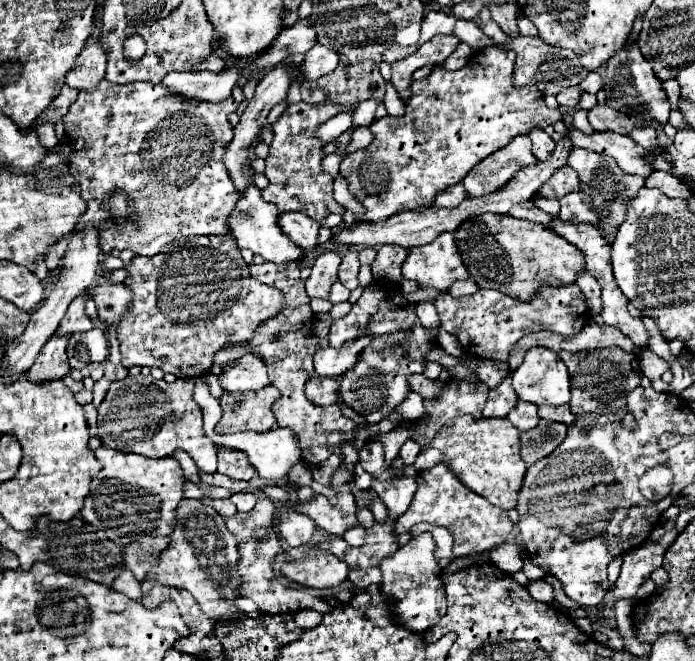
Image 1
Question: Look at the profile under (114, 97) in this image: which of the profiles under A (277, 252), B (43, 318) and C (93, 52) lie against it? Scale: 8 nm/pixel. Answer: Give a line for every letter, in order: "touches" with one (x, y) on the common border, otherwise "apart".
A: touches (229, 214)
B: touches (98, 235)
C: touches (94, 89)

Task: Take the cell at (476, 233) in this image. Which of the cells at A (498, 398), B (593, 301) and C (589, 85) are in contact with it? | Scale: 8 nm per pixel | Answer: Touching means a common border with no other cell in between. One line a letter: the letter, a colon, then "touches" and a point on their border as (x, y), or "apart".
A: apart
B: touches (577, 274)
C: apart

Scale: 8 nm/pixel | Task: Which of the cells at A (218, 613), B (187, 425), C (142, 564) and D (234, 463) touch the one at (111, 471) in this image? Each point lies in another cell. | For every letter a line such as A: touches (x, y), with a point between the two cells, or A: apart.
A: touches (174, 516)
B: touches (136, 453)
C: touches (151, 535)
D: apart

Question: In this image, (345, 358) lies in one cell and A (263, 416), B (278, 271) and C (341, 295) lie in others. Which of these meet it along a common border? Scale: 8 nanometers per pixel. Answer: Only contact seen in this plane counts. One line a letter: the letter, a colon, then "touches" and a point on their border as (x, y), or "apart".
A: apart
B: touches (319, 348)
C: apart

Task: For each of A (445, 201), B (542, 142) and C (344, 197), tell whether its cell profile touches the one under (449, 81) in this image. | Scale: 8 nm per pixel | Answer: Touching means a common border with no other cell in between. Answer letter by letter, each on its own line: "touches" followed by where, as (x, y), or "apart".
A: touches (444, 189)
B: touches (535, 126)
C: touches (352, 195)

